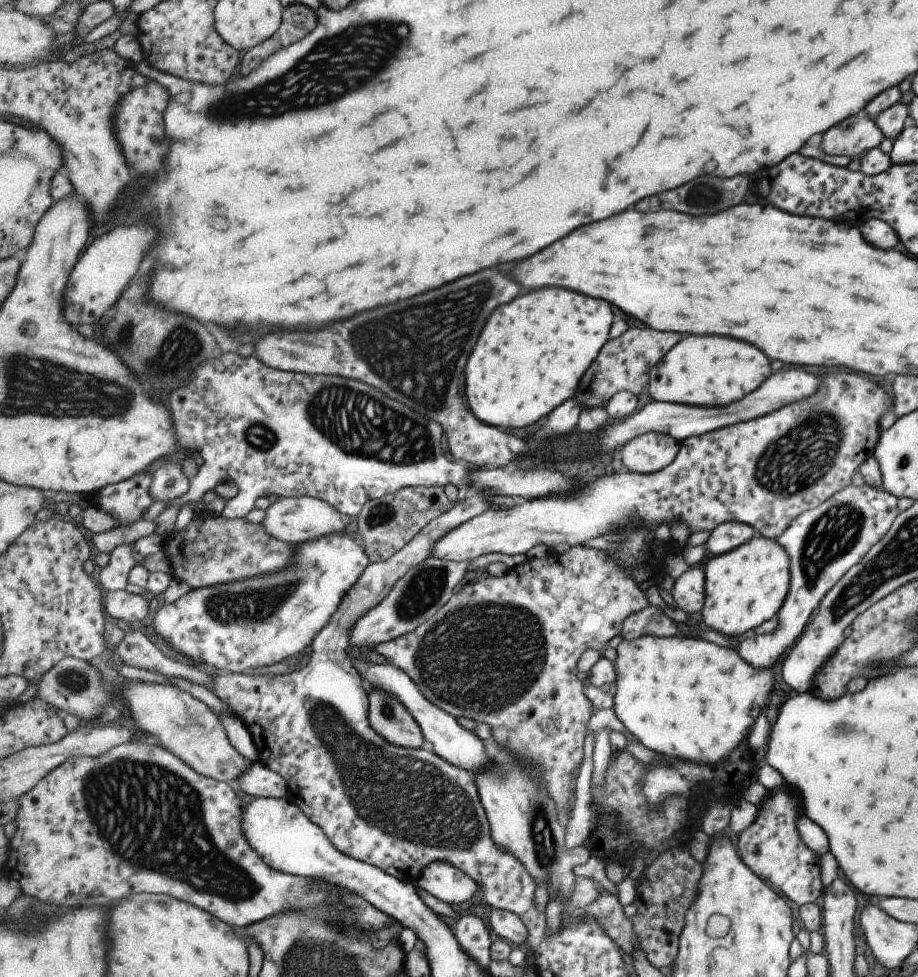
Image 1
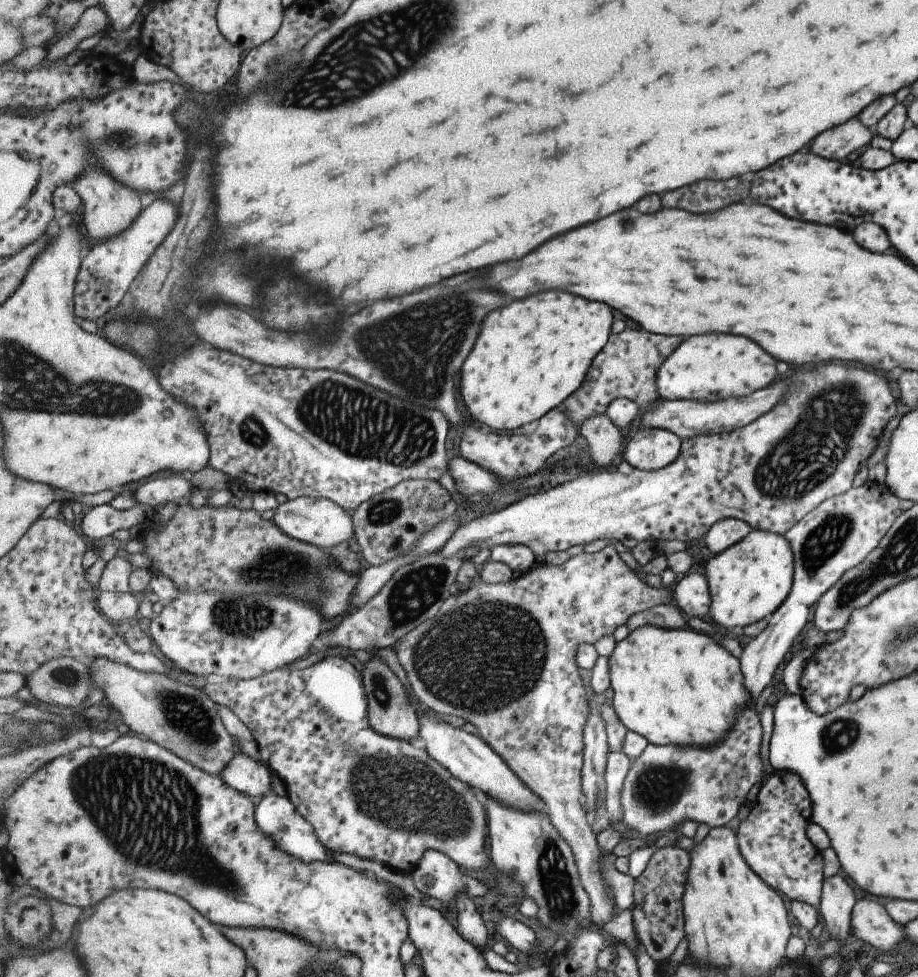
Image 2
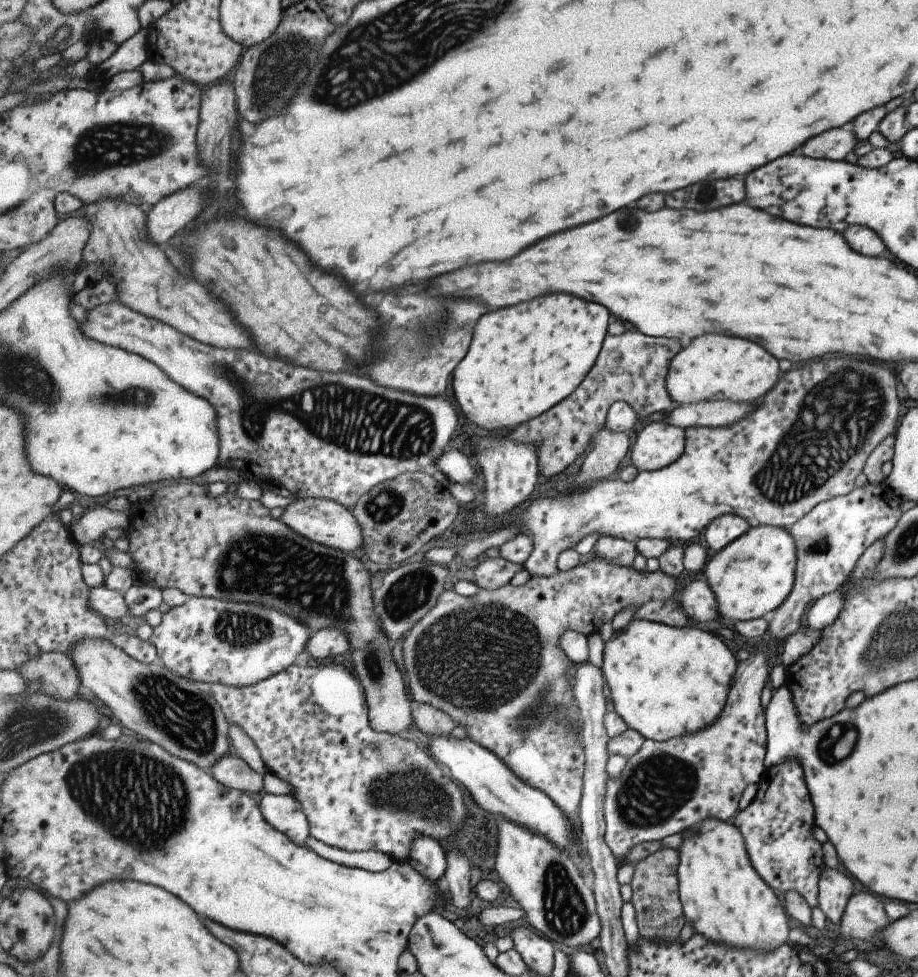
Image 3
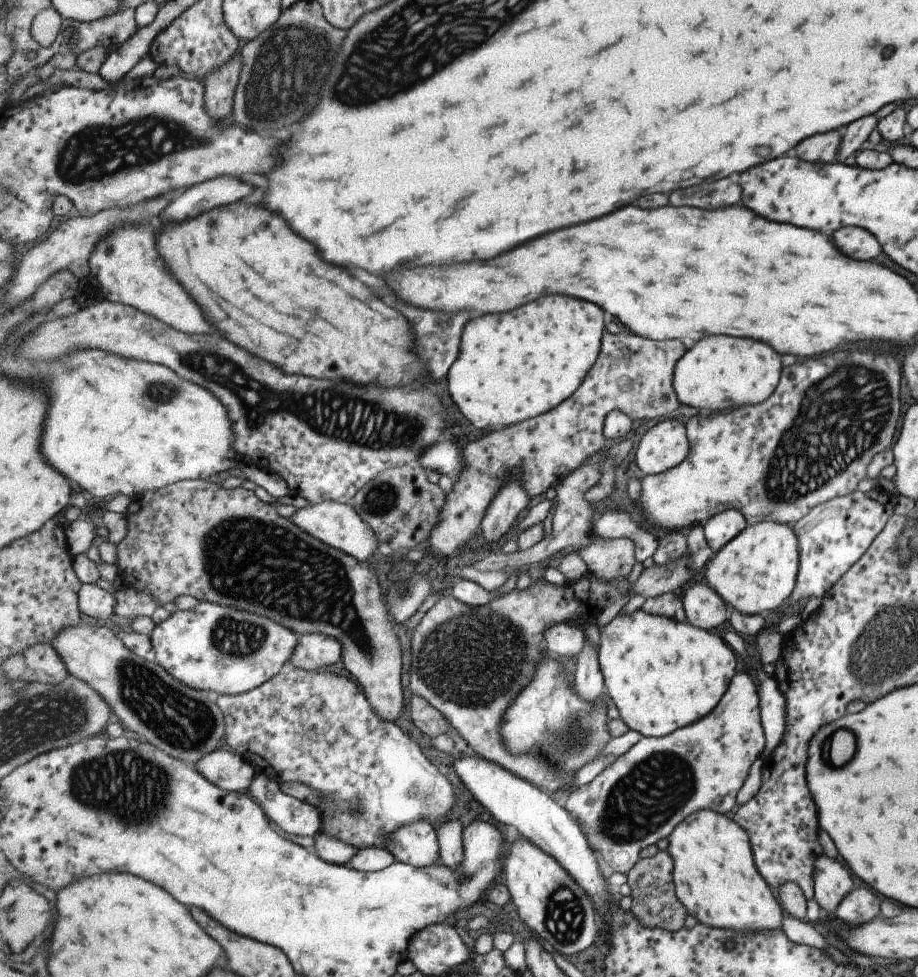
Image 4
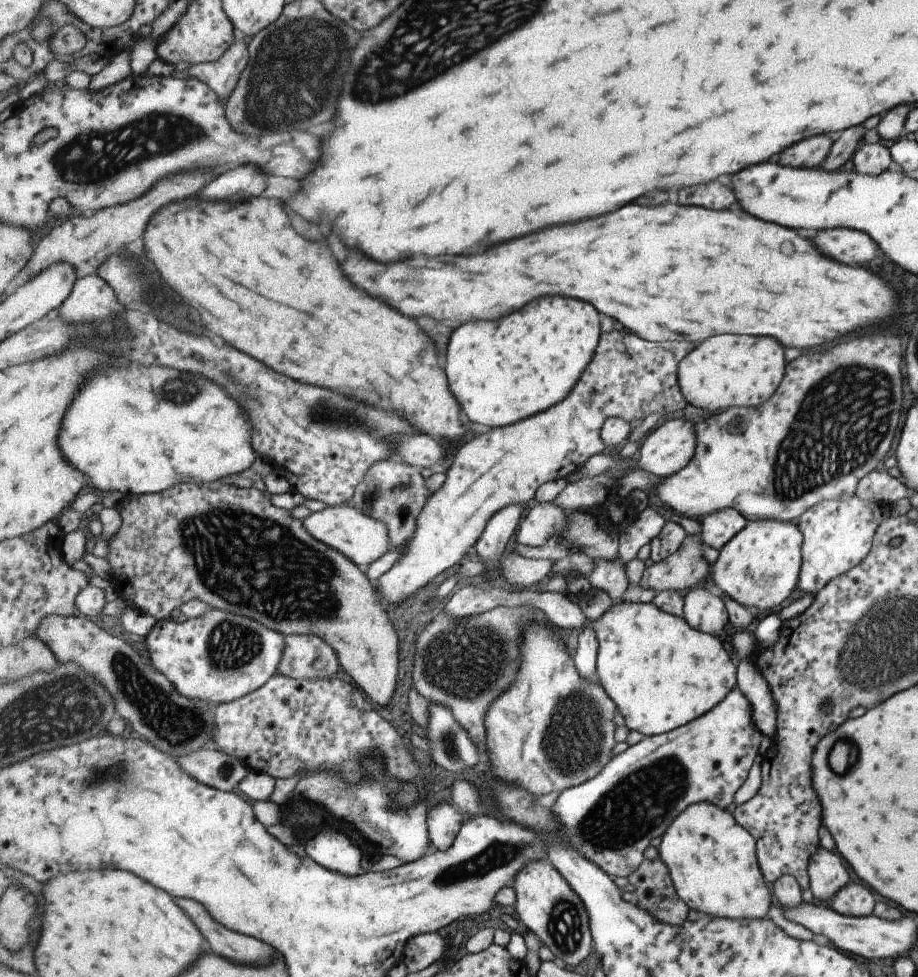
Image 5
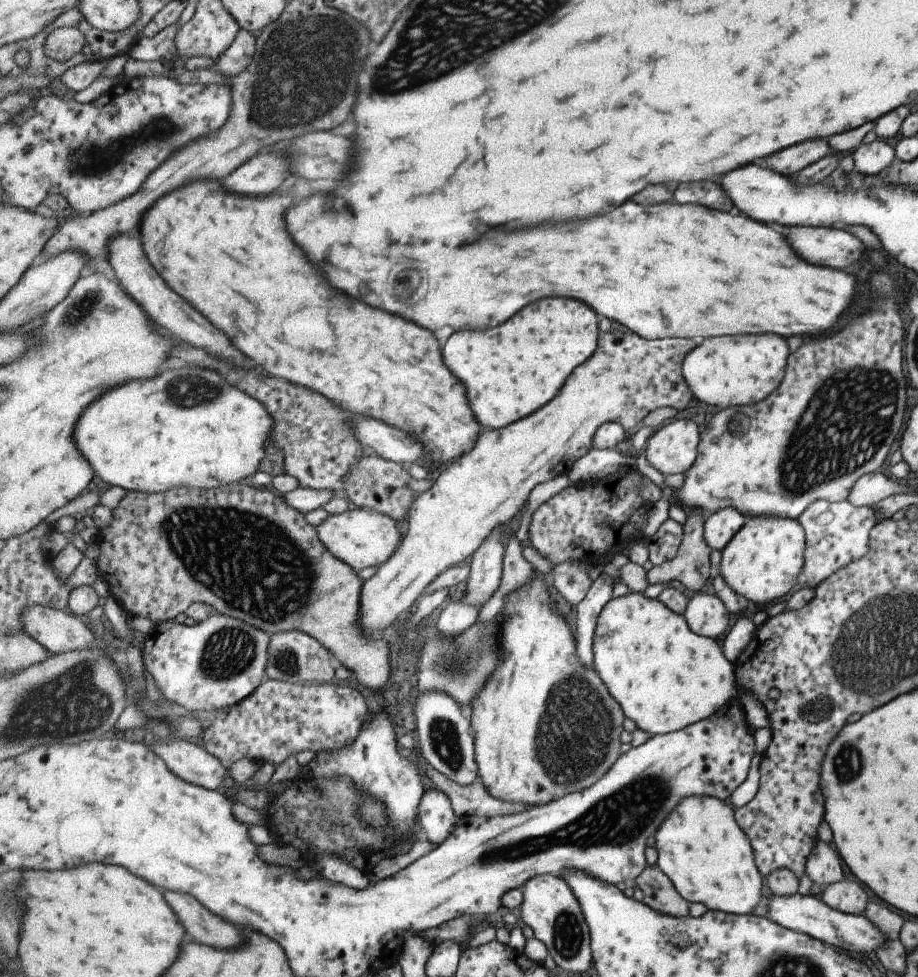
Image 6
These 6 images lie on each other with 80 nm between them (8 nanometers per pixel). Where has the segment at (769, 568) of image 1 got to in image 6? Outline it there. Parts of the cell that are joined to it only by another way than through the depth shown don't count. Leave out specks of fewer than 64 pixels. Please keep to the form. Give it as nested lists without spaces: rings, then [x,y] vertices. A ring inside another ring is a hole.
[[[778,516],[749,517],[745,526],[721,551],[720,572],[739,594],[759,606],[785,596],[804,566],[803,527],[797,519]]]

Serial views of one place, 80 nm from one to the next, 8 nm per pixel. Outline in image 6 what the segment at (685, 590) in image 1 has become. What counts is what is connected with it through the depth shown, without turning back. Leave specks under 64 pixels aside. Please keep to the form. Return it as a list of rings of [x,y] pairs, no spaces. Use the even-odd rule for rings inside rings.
[[[707,592],[691,593],[684,617],[693,632],[707,638],[721,638],[731,626],[731,612],[720,597]]]

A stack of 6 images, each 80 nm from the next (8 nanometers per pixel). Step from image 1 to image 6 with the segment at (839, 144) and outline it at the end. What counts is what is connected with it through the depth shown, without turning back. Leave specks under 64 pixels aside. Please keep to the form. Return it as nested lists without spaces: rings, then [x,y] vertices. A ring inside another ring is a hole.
[[[807,140],[805,144],[785,148],[785,152],[773,152],[773,156],[765,158],[765,166],[773,168],[773,172],[781,172],[781,176],[791,176],[797,170],[813,164],[817,158],[825,156],[825,152],[825,140]]]

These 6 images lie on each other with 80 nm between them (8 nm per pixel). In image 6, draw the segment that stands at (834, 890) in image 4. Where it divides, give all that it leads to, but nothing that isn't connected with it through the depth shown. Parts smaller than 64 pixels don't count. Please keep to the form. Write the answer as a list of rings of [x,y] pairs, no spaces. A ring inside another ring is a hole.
[[[820,839],[813,845],[811,854],[804,864],[804,872],[818,890],[826,884],[839,882],[843,878],[843,868],[839,856],[831,850],[829,843]]]

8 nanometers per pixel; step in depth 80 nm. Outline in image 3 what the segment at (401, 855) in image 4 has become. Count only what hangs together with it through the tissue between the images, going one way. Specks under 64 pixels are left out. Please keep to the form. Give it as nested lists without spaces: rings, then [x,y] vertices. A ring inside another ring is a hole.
[[[423,833],[423,834],[422,834],[422,835],[419,835],[419,836],[416,836],[416,843],[413,843],[413,844],[412,844],[412,851],[411,851],[411,852],[410,852],[410,853],[409,853],[409,856],[408,856],[408,861],[409,861],[409,862],[410,862],[410,863],[411,863],[411,864],[412,864],[412,867],[413,867],[413,868],[416,868],[416,869],[417,869],[417,870],[418,870],[418,871],[419,871],[419,872],[421,872],[421,874],[422,874],[422,875],[425,875],[425,876],[426,876],[426,877],[427,877],[427,878],[428,878],[428,879],[431,879],[431,880],[432,880],[432,881],[433,881],[433,882],[434,882],[434,883],[437,883],[437,884],[438,884],[438,885],[439,885],[439,886],[442,886],[442,885],[444,885],[444,890],[445,890],[445,891],[446,891],[446,885],[445,885],[445,884],[443,884],[443,880],[444,880],[444,876],[445,876],[445,875],[447,875],[447,872],[448,872],[448,860],[447,860],[447,857],[446,857],[446,856],[447,856],[447,855],[448,855],[448,852],[447,852],[447,851],[446,851],[446,850],[447,850],[447,848],[446,848],[446,846],[445,846],[445,845],[443,845],[443,844],[441,844],[441,843],[440,843],[440,842],[439,842],[439,841],[438,841],[438,838],[435,838],[435,837],[432,837],[432,836],[429,836],[429,835],[426,835],[426,834],[425,834],[425,833]]]

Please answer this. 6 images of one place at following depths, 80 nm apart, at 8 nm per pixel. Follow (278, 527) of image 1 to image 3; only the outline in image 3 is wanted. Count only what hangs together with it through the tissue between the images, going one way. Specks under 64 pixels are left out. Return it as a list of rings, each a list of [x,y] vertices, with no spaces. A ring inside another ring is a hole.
[[[296,499],[285,508],[281,520],[288,524],[293,530],[300,535],[327,545],[328,547],[344,551],[347,553],[355,552],[364,548],[364,532],[361,528],[360,521],[357,520],[356,513],[353,509],[348,509],[345,505],[329,499]]]

